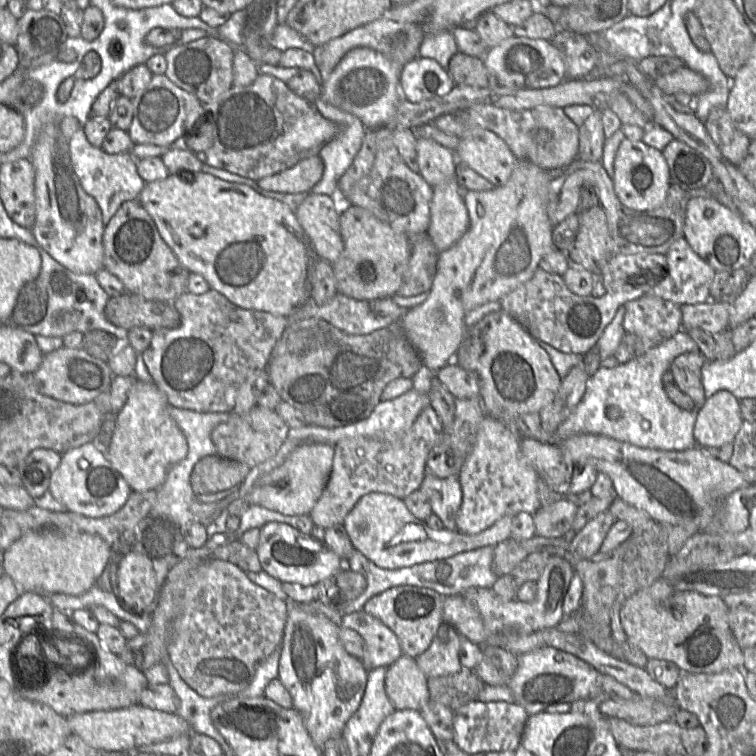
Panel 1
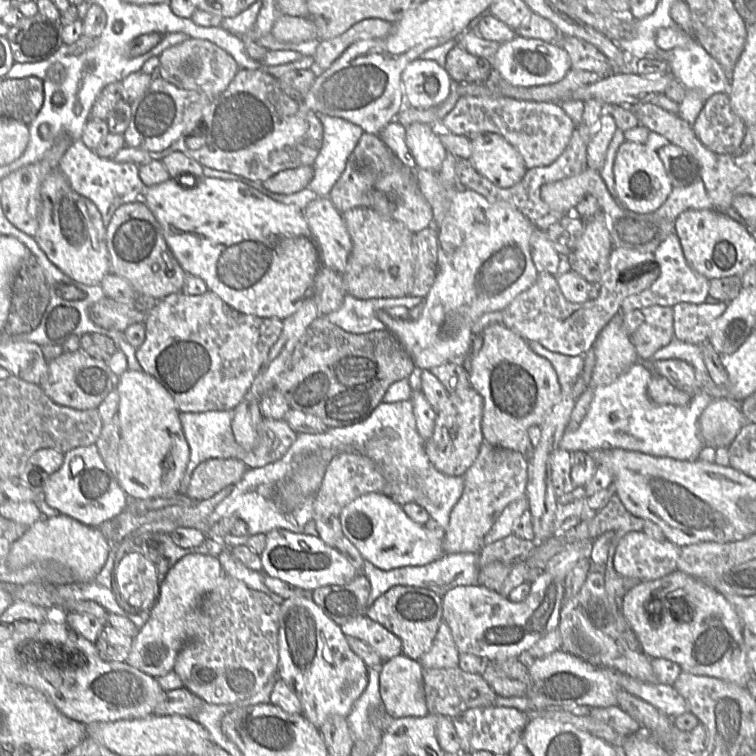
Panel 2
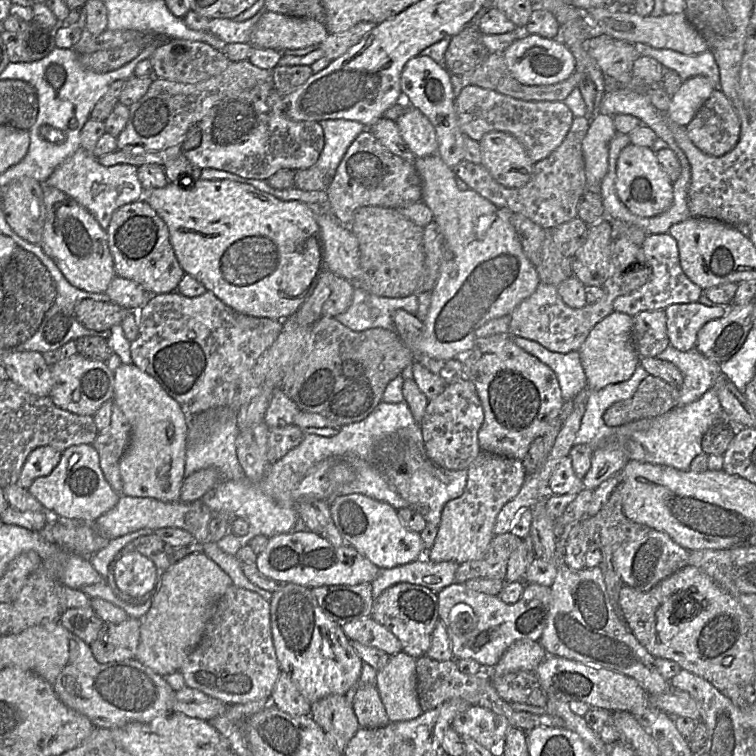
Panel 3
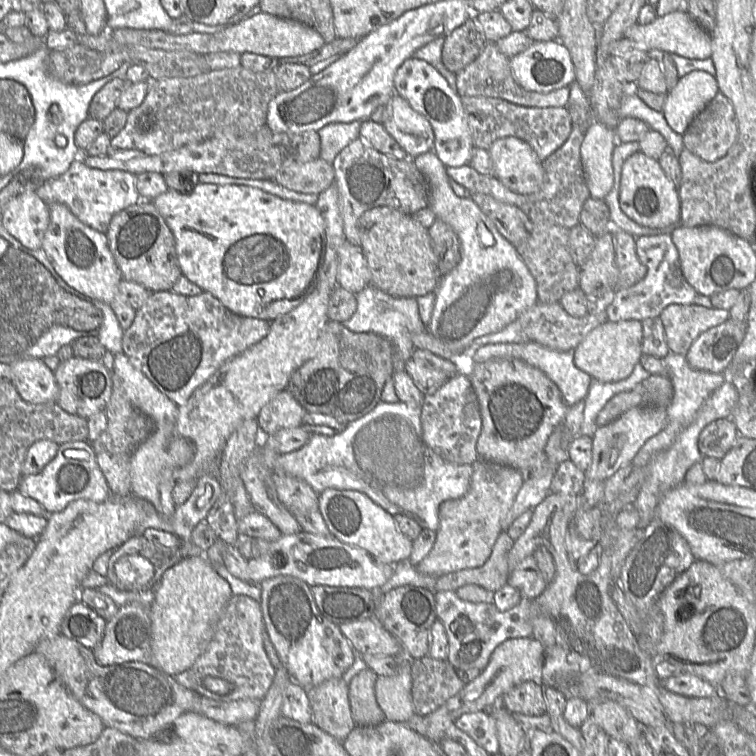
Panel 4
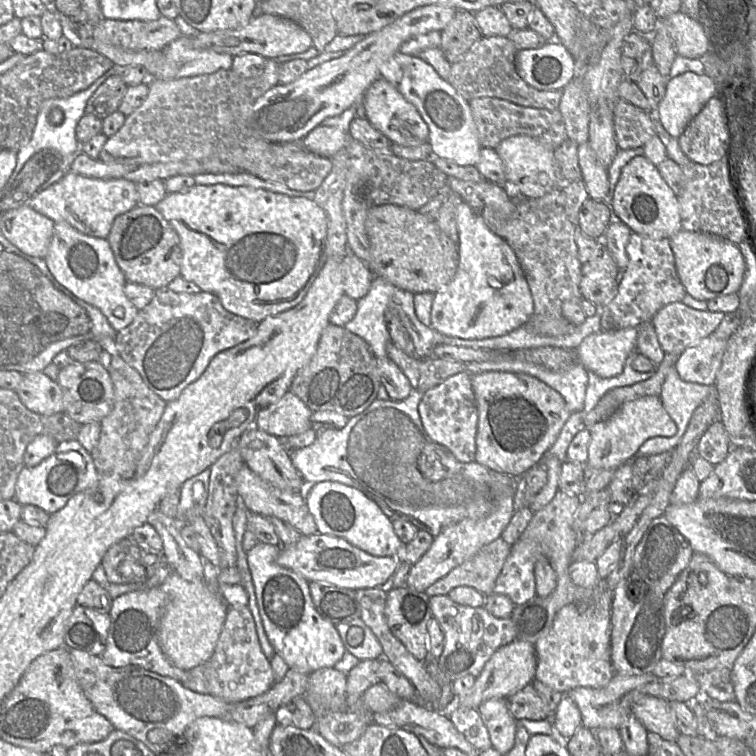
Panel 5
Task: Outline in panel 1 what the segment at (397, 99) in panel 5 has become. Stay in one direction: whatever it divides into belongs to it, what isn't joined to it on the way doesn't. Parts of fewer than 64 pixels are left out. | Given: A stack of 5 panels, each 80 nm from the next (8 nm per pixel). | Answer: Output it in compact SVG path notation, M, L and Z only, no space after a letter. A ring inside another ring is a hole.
M418 137L416 152L418 173L431 187L455 177L457 158L452 150L432 139Z

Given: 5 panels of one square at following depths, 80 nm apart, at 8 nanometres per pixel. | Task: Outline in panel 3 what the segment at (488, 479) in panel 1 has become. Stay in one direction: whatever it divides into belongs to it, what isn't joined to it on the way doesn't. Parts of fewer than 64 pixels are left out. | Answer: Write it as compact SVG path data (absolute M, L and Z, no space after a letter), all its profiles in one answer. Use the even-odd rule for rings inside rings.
M480 450L467 468L467 484L463 494L448 501L441 513L441 522L432 548L425 557L433 562L453 561L462 564L481 559L492 539L497 515L503 506L520 491L525 478L523 461Z

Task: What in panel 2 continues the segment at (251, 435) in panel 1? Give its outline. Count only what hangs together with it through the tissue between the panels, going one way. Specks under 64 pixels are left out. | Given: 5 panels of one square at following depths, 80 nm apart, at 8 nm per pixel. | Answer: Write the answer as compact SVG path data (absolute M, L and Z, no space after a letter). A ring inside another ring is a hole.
M263 418L258 427L258 440L253 449L238 445L233 436L233 455L245 463L247 468L262 467L280 459L297 437L290 425L283 420Z

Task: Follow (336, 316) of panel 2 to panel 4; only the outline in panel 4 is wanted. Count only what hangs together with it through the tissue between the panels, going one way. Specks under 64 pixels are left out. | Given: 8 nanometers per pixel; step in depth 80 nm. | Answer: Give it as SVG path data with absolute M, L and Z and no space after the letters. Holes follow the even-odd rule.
M371 284L355 295L357 309L353 316L342 324L356 333L372 332L387 338L393 346L394 371L402 371L406 361L412 359L415 348L412 336L428 330L420 318L416 297L394 297Z

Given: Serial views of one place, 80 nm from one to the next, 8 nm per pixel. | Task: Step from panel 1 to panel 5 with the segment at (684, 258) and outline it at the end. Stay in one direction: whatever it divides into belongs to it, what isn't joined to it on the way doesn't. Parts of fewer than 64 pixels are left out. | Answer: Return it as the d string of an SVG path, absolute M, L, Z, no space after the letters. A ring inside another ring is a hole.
M632 232L626 246L628 265L621 272L614 297L602 307L600 328L603 331L638 327L651 321L665 305L682 302L686 290L682 285L675 266L675 257L670 239L652 239Z

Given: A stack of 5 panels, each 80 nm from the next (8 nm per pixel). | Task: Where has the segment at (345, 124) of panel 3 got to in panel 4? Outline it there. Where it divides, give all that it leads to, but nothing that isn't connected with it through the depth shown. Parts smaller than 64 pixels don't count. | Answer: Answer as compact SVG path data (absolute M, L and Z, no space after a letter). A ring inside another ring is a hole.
M334 122L320 128L317 131L320 137L319 158L332 164L337 154L359 137L361 122Z

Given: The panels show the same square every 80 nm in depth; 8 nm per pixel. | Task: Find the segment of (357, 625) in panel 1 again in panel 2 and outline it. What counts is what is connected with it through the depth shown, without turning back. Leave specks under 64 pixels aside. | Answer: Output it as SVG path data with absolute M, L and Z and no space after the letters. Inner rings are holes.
M366 614L341 624L340 628L345 636L358 638L371 646L383 661L402 653L401 640Z

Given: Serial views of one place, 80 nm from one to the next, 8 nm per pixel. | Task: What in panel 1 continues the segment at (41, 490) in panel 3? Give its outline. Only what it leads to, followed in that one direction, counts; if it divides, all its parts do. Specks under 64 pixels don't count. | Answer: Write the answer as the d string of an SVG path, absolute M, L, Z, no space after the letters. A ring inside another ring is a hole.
M89 442L62 454L59 466L51 475L48 491L68 511L100 518L117 512L127 501L131 488L97 442Z

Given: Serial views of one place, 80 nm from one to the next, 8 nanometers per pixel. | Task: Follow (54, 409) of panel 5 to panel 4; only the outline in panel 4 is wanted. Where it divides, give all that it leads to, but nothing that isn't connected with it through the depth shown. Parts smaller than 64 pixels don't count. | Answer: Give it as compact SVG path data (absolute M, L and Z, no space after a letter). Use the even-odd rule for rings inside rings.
M21 358L11 365L11 383L21 398L31 404L56 402L59 387L54 373L41 359Z

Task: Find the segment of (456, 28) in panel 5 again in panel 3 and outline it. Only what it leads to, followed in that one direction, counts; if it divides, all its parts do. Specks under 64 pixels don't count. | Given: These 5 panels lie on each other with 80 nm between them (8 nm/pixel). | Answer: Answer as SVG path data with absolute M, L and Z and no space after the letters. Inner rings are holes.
M470 24L460 33L450 38L445 52L444 67L457 76L474 70L483 63L489 51L481 41L482 34L477 25Z

